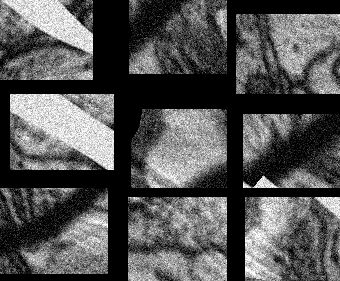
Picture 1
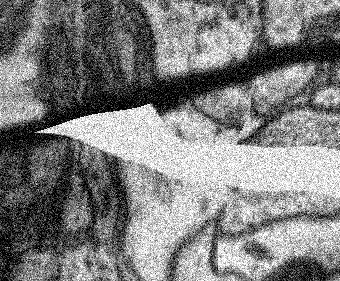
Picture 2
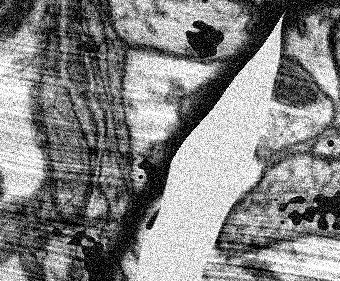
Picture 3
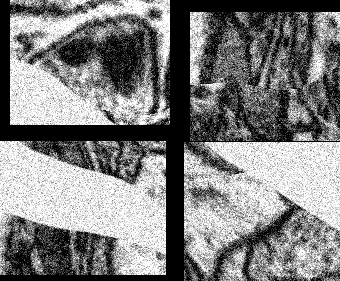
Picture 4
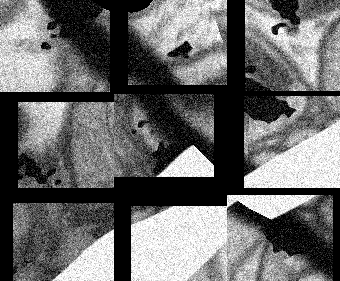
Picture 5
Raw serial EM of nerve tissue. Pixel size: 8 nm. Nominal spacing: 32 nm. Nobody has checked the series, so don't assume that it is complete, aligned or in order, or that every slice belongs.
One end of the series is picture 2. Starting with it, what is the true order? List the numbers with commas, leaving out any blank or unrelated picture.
2, 3, 5, 4, 1

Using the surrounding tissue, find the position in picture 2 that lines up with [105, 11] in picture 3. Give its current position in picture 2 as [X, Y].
[147, 41]

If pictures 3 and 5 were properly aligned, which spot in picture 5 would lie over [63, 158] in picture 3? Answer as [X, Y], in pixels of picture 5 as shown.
[82, 110]

